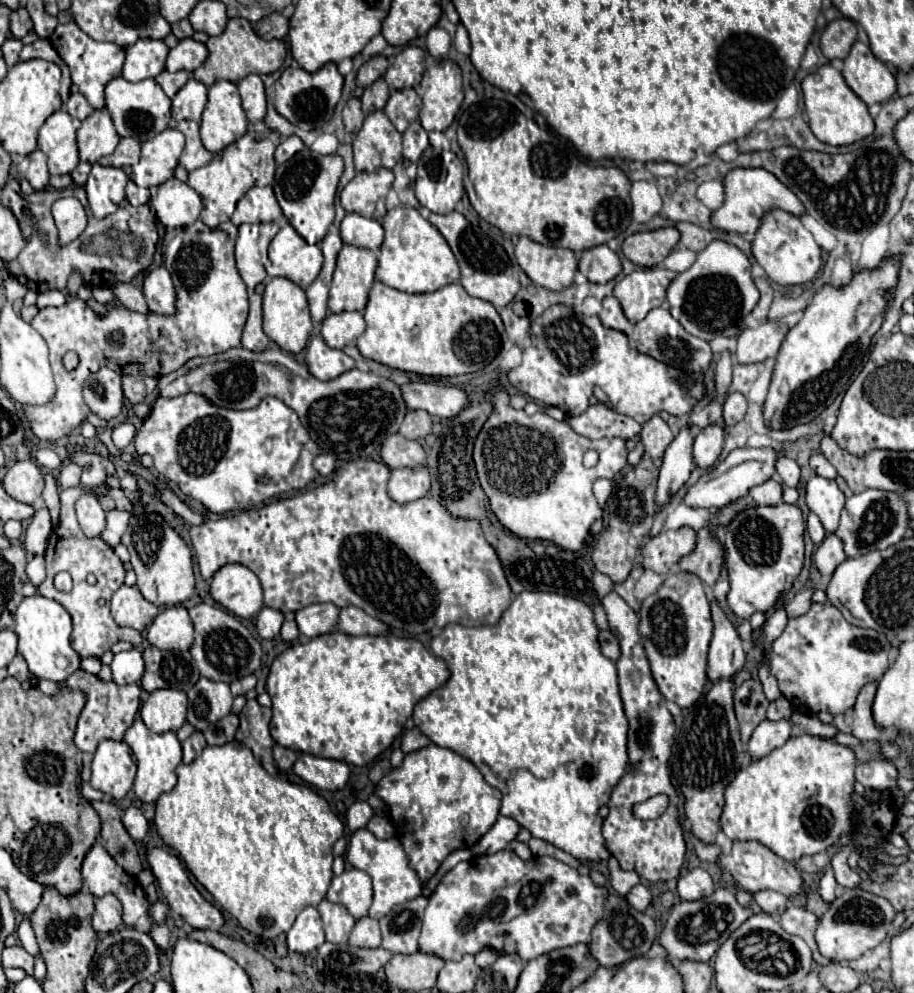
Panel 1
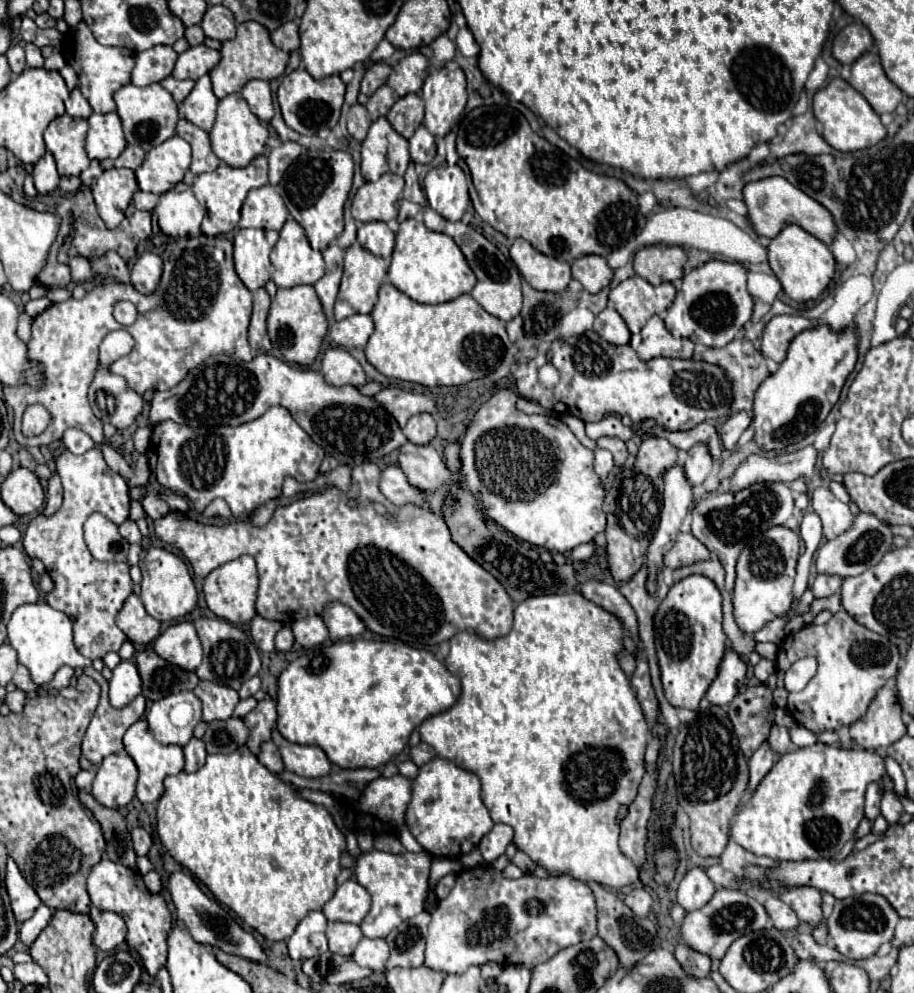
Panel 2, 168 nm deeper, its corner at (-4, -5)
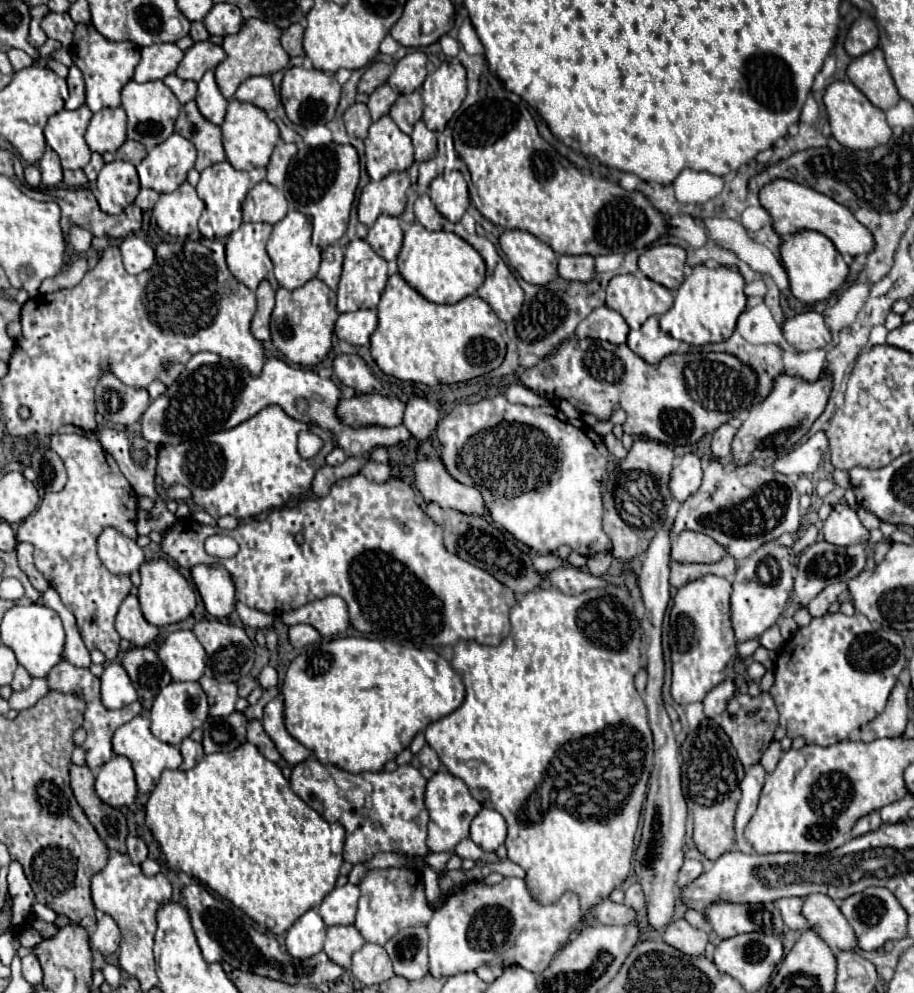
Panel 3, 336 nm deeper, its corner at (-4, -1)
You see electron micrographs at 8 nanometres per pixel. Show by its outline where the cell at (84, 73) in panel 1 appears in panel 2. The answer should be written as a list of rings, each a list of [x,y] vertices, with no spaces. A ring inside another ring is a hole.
[[[83,21],[65,33],[61,51],[65,55],[65,61],[79,75],[81,93],[85,95],[85,99],[89,101],[93,111],[95,113],[115,111],[117,107],[113,101],[113,93],[131,81],[131,69],[135,65],[135,53],[129,49],[121,49],[121,47],[103,47],[101,43],[97,43],[97,39],[93,37],[93,33],[89,31],[89,27]]]

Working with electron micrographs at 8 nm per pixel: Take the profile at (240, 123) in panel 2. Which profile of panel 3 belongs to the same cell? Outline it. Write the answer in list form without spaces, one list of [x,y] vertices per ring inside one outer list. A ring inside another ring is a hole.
[[[239,99],[229,101],[225,121],[221,123],[221,131],[223,131],[223,147],[225,147],[227,161],[235,169],[245,169],[245,171],[255,169],[255,167],[265,167],[275,149],[275,143],[279,141],[279,129],[265,115],[265,111],[251,103],[243,103]]]

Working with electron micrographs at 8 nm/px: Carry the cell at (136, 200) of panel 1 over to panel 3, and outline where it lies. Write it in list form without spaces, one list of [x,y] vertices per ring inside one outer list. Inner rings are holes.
[[[141,189],[137,195],[137,199],[135,199],[135,203],[143,211],[149,211],[157,203],[157,199],[159,199],[159,193],[157,191],[153,191],[153,189]]]

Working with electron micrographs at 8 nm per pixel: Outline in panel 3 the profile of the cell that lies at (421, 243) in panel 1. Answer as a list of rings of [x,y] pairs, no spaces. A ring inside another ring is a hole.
[[[411,223],[405,231],[397,257],[399,275],[431,303],[457,303],[473,295],[485,279],[485,261],[459,235],[447,231],[427,231],[421,223]]]

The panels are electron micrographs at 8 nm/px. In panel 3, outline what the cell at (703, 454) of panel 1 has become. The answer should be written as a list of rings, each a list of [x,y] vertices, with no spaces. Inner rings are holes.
[[[685,453],[671,471],[669,489],[677,501],[685,501],[691,493],[695,493],[701,485],[703,467],[701,459],[695,453]]]

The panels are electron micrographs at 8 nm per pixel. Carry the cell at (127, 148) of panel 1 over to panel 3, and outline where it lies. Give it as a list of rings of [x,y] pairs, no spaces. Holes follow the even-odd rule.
[[[131,139],[125,141],[125,143],[117,149],[117,153],[115,153],[117,159],[129,161],[129,163],[133,163],[133,165],[139,165],[145,155],[147,155],[145,147],[143,147],[141,143],[137,143],[137,141],[131,141]]]

